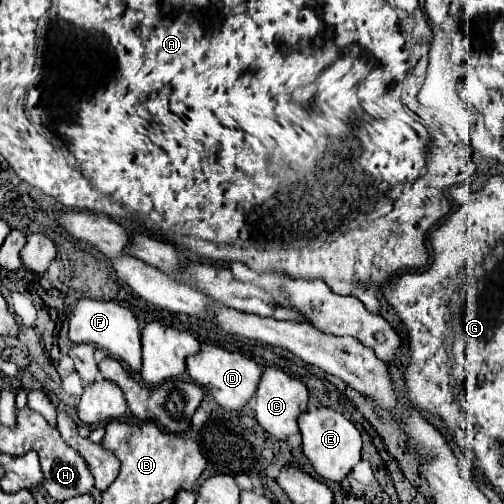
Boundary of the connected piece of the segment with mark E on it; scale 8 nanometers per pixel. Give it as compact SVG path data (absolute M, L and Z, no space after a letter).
M320 405L316 409L308 409L306 413L302 413L298 425L302 433L304 455L310 459L310 463L314 465L320 477L330 481L342 481L352 471L352 467L360 461L362 437L358 429L342 413Z

